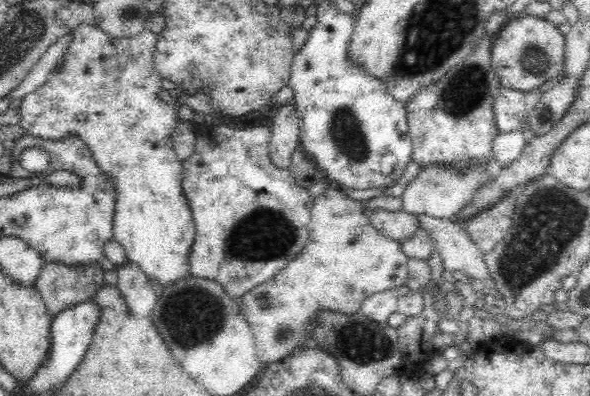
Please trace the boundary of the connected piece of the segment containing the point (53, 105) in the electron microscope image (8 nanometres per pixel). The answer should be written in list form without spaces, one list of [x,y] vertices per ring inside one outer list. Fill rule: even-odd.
[[[83,22],[79,24],[73,31],[73,41],[67,45],[65,53],[61,55],[61,59],[57,61],[57,69],[51,69],[51,73],[47,75],[45,83],[41,87],[37,87],[35,91],[27,93],[18,102],[19,112],[19,126],[25,130],[25,133],[31,134],[41,139],[47,139],[49,141],[61,141],[69,136],[77,136],[85,142],[85,146],[89,148],[95,164],[99,167],[99,170],[103,174],[109,176],[109,180],[113,180],[113,188],[115,188],[115,207],[113,207],[113,229],[112,239],[117,241],[117,244],[121,244],[123,250],[125,250],[125,257],[127,261],[136,263],[152,281],[153,285],[161,283],[165,286],[181,277],[187,277],[189,275],[189,262],[187,262],[187,255],[189,255],[189,249],[193,245],[193,239],[195,239],[195,224],[193,224],[193,218],[191,218],[191,210],[189,210],[189,204],[182,190],[183,179],[183,164],[182,160],[176,157],[176,151],[171,141],[171,134],[178,123],[177,105],[168,105],[159,98],[159,94],[163,88],[161,87],[162,77],[155,71],[153,53],[155,51],[157,36],[153,30],[147,30],[146,28],[141,31],[140,34],[134,35],[130,38],[116,38],[108,33],[105,33],[102,29],[93,26],[93,24],[87,24]]]

